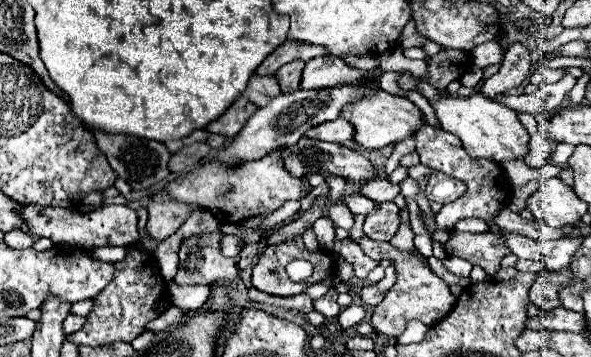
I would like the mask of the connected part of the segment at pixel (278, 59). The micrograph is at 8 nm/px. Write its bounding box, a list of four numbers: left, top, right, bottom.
[256,40,326,76]

